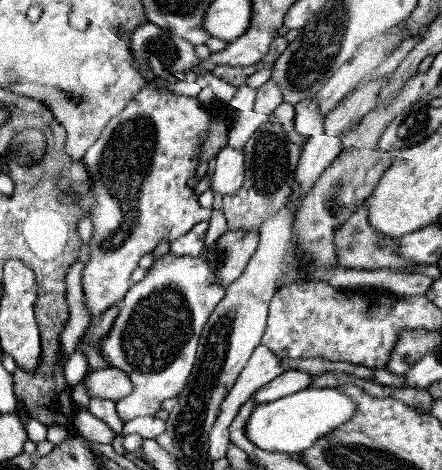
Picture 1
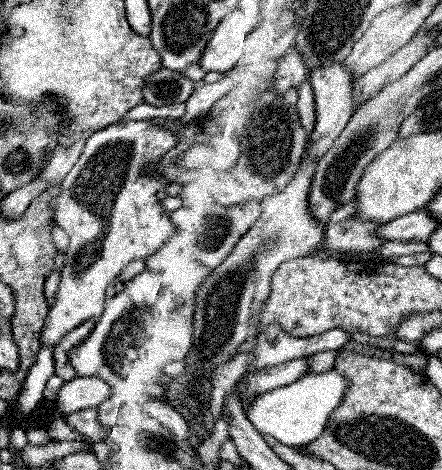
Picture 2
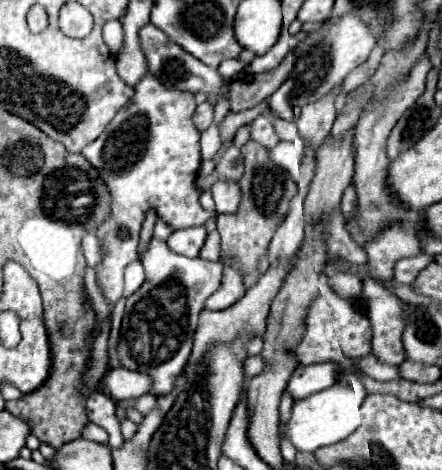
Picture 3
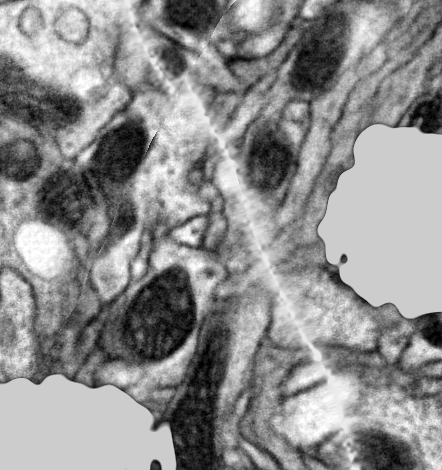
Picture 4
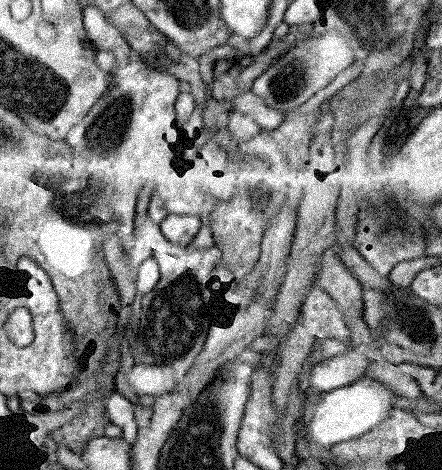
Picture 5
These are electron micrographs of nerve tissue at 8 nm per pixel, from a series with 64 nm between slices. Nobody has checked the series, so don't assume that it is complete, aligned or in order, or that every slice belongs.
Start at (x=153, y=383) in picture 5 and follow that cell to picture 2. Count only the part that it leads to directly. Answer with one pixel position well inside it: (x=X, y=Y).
(x=82, y=394)

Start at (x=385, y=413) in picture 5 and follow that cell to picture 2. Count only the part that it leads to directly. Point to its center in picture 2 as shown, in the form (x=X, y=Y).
(x=298, y=415)

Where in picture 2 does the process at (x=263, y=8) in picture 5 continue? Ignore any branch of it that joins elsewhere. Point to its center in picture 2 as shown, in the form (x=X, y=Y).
(x=231, y=40)

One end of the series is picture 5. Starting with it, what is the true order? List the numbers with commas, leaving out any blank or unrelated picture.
5, 3, 4, 1, 2

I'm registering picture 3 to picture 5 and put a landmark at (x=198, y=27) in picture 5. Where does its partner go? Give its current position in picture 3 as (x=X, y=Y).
(x=216, y=41)

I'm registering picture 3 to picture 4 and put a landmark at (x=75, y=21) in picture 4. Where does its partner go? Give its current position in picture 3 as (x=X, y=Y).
(x=80, y=17)

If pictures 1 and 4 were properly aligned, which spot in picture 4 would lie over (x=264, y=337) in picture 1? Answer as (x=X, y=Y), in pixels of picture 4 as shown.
(x=269, y=329)

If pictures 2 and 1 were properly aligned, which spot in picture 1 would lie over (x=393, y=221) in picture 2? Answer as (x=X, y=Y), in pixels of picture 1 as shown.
(x=395, y=241)

